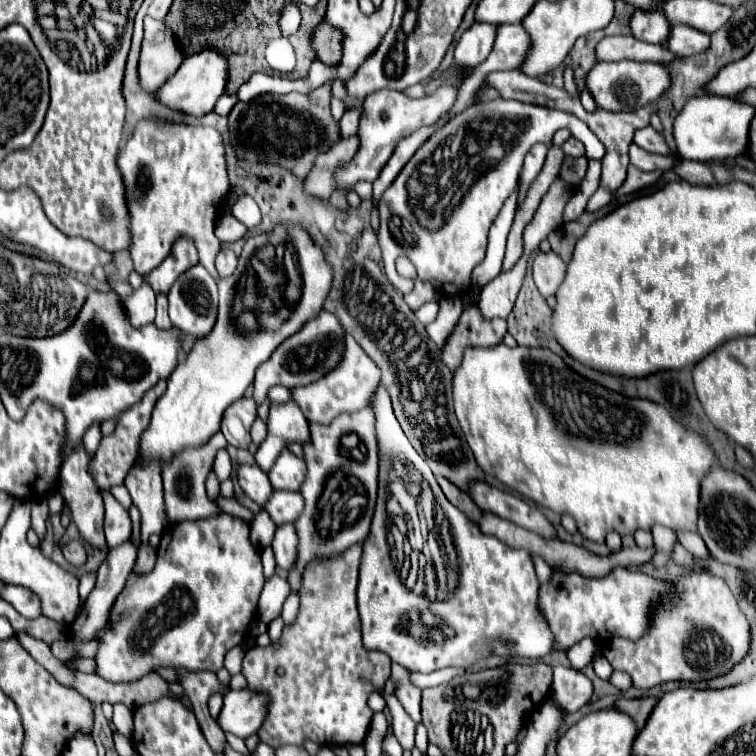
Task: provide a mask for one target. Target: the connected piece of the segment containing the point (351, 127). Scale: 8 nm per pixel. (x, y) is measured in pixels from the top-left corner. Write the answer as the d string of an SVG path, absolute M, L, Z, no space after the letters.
M351 107L345 111L343 119L341 119L341 135L343 137L351 137L351 135L357 135L357 127L359 127L359 107Z

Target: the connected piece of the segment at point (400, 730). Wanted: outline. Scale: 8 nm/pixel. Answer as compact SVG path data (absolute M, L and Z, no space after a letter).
M381 691L381 695L385 697L385 703L391 711L391 727L393 727L393 733L395 733L397 741L401 743L403 749L413 749L415 721L407 715L407 711L403 709L403 705L399 703L399 699L395 695L387 695L385 691Z

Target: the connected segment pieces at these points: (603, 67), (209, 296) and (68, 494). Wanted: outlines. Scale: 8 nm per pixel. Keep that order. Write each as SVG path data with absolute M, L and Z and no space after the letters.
M599 61L587 75L587 89L593 93L597 107L609 111L635 111L647 103L655 103L671 85L671 77L663 63L637 61Z
M195 265L187 273L183 273L173 283L167 297L169 297L169 317L173 327L193 337L205 337L207 333L211 333L211 325L215 325L217 317L217 281L203 269L203 265Z
M79 441L79 445L71 451L71 455L63 463L61 481L59 481L59 493L63 495L67 507L71 509L71 519L79 527L81 537L93 547L103 547L105 545L105 535L103 535L103 497L101 497L101 489L95 485L91 473L87 473L91 457L93 455L89 455L85 451L83 441Z

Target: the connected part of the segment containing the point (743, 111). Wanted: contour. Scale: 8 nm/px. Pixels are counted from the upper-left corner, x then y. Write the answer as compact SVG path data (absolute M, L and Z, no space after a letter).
M697 95L691 97L683 111L675 119L675 141L677 151L683 159L691 161L723 161L747 157L749 145L749 123L755 115L755 107L737 99L737 95Z

